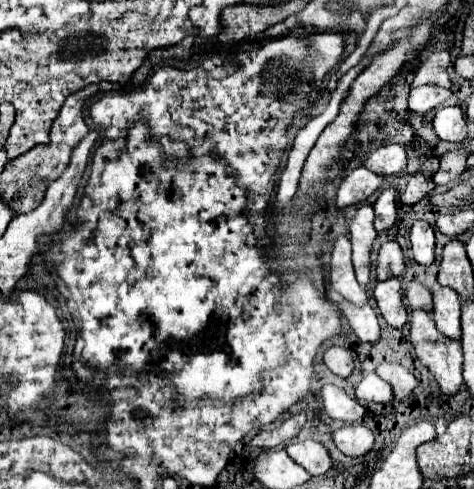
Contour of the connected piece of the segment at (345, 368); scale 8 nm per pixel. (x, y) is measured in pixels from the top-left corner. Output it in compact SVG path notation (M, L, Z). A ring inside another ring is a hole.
M333 346L333 348L329 348L329 350L325 352L323 360L325 360L325 366L327 366L333 374L337 374L337 376L341 376L341 378L347 378L347 376L353 372L353 358L351 358L351 354L349 354L347 348Z

